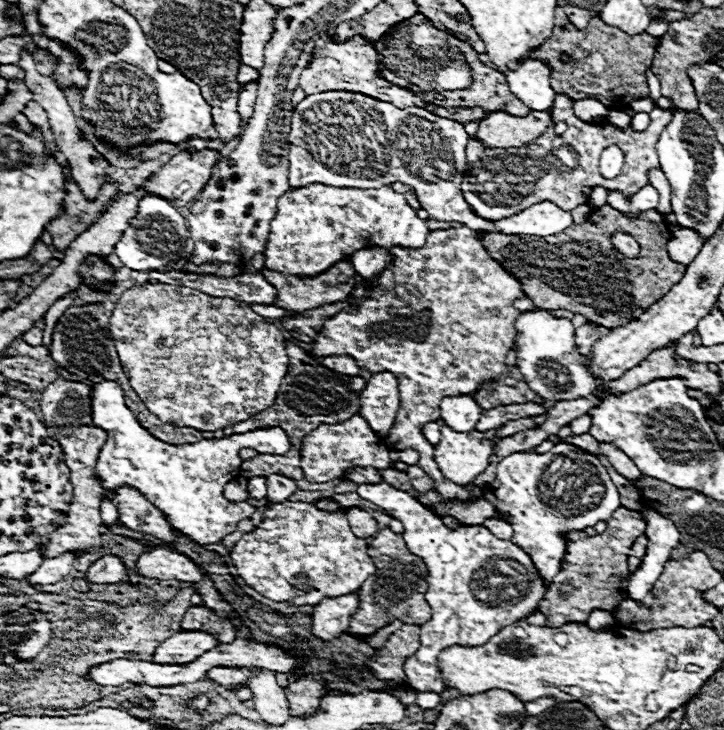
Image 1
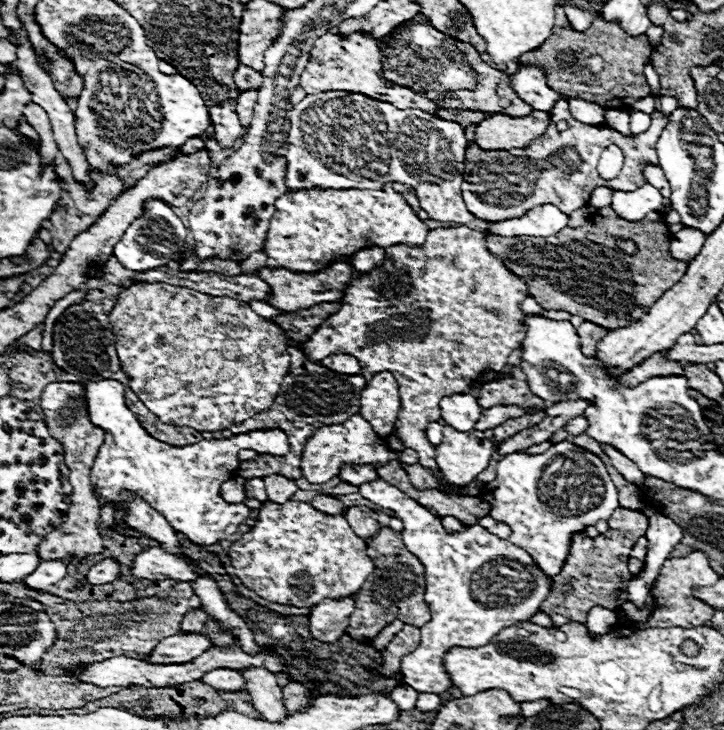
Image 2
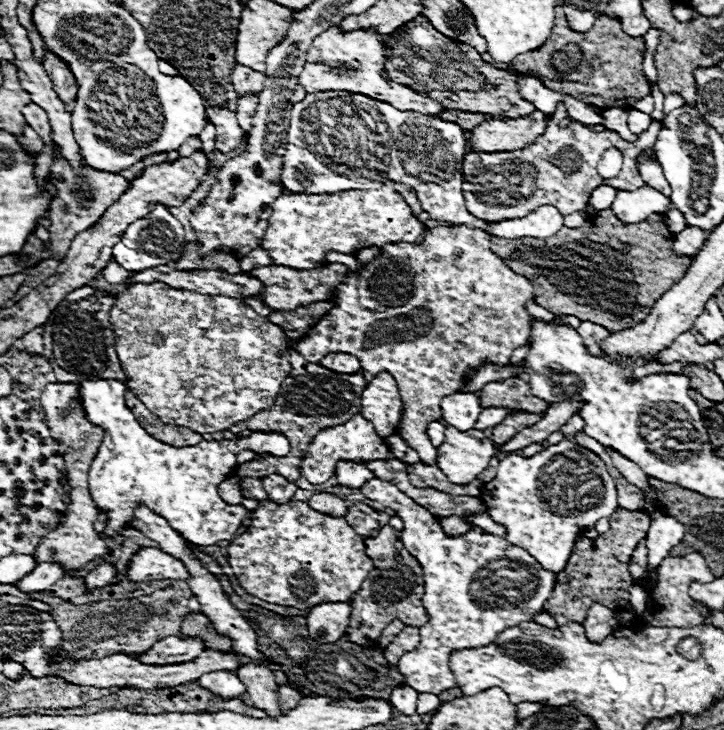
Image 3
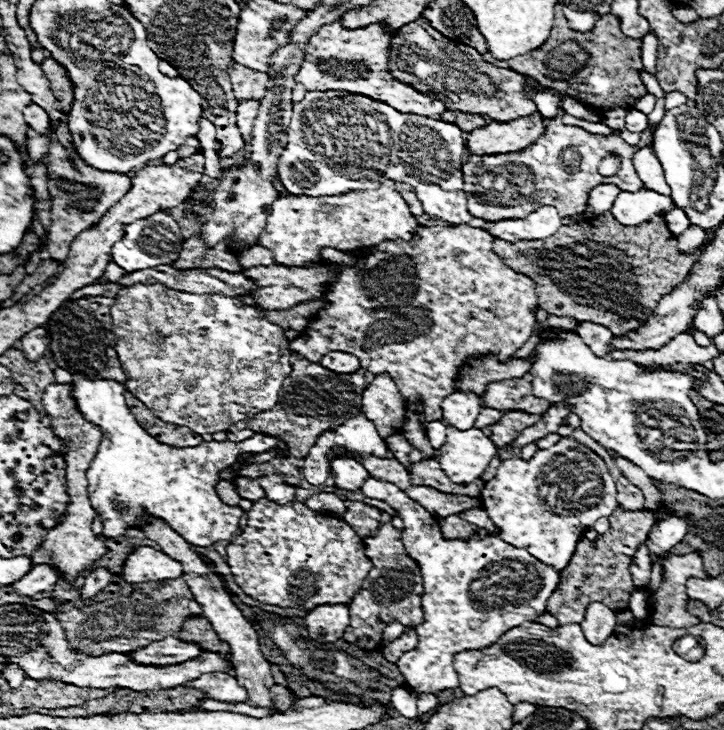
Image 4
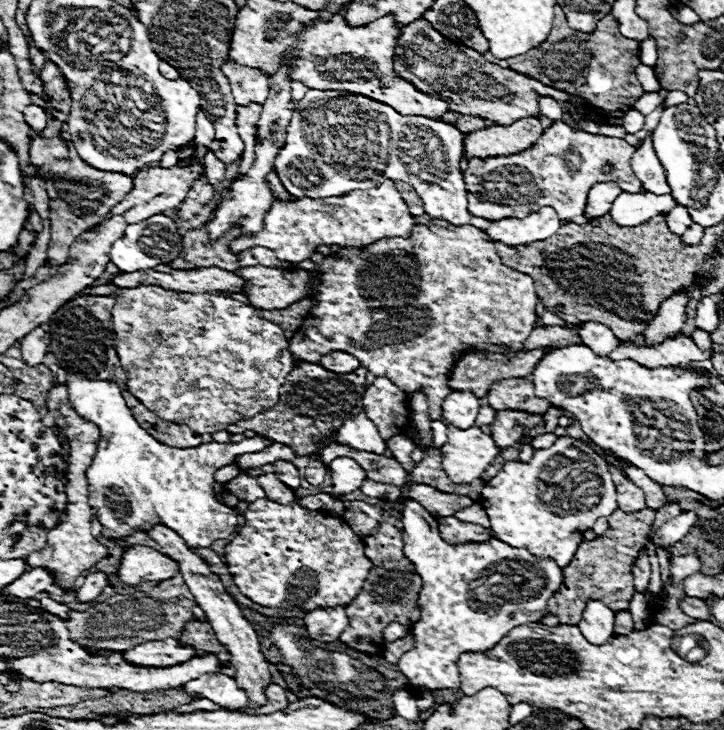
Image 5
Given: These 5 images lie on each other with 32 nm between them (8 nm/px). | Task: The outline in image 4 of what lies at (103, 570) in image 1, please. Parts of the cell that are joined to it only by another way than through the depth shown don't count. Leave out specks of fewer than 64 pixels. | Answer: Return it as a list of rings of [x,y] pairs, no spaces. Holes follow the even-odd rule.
[[[96,568],[92,570],[86,578],[84,578],[84,586],[82,586],[82,596],[84,598],[92,598],[96,592],[100,592],[104,586],[110,584],[112,572],[108,568]]]

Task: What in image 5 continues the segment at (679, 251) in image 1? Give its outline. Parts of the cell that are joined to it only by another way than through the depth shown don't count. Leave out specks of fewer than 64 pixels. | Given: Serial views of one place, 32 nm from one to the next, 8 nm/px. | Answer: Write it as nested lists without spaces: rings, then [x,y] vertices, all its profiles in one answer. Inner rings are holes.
[[[692,224],[684,234],[682,234],[682,244],[686,246],[694,246],[702,240],[702,228],[698,224]]]

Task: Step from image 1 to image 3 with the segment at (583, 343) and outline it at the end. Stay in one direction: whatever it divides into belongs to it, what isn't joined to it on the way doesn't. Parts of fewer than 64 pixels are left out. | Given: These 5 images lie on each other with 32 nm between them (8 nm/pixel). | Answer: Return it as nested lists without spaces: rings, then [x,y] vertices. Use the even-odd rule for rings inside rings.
[[[582,322],[576,330],[582,336],[582,342],[584,342],[586,350],[592,356],[600,356],[600,342],[604,338],[608,338],[610,332],[604,326],[598,326],[598,324],[592,324],[592,322]]]

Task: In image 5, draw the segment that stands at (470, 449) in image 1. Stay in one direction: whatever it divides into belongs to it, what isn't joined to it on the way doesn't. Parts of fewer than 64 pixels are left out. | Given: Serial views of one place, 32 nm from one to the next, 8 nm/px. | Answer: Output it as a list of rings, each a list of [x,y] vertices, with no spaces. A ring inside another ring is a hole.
[[[448,426],[448,442],[440,448],[442,468],[456,484],[470,484],[480,478],[490,462],[500,454],[492,436],[484,434],[480,428],[472,426],[460,430]]]

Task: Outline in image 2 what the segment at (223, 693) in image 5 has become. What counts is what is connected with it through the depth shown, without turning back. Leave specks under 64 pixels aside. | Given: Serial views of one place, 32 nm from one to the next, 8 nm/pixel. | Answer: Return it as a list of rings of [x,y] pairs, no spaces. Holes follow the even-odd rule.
[[[210,670],[208,674],[204,674],[202,680],[224,692],[240,692],[246,688],[240,670]]]

